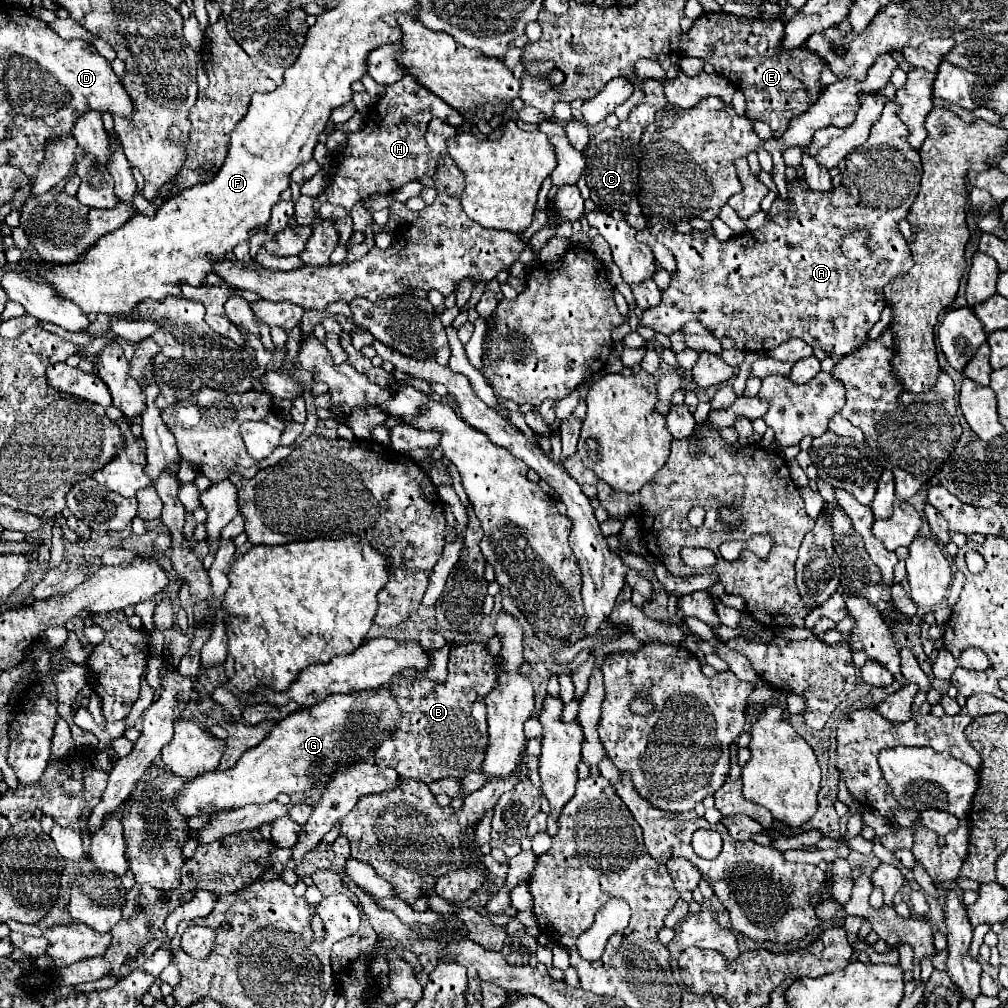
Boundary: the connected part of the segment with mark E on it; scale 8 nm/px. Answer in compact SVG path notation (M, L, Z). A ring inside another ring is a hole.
M704 12L700 18L694 20L694 26L680 36L680 50L684 56L694 56L712 64L718 74L736 84L746 94L746 116L752 120L766 122L776 138L786 132L786 126L792 116L804 114L822 94L820 74L826 68L826 62L808 48L794 48L794 52L782 52L782 36L766 36L766 20L762 18L750 20L726 12Z

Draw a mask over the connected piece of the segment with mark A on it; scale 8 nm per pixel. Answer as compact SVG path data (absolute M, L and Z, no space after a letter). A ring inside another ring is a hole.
M886 102L866 144L854 148L854 152L846 156L846 170L832 180L832 192L812 192L806 182L798 180L790 184L788 196L796 210L788 214L788 226L778 226L770 220L762 228L734 236L728 242L718 242L710 230L696 230L692 234L680 234L676 230L660 232L656 240L674 254L678 264L668 290L662 292L660 306L646 310L640 324L644 322L644 326L670 336L687 322L698 320L706 324L716 338L734 338L736 348L744 352L768 352L792 338L802 338L812 348L822 348L836 356L856 352L866 342L868 332L880 320L886 306L882 288L896 276L906 274L914 264L912 252L898 228L898 222L906 218L908 208L916 200L922 176L920 154L906 144L908 134L906 124L898 118L898 104ZM854 226L870 232L870 246L874 252L870 258L850 260L842 254L840 240Z

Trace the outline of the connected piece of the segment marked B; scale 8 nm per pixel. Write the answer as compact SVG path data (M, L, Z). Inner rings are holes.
M464 644L456 646L450 650L450 660L448 660L448 678L444 682L434 682L434 680L418 680L418 678L404 678L402 674L394 676L390 680L392 694L398 698L398 704L402 708L402 720L400 726L396 728L394 736L386 738L376 754L374 760L378 766L390 766L394 768L400 776L420 780L424 784L430 784L440 778L462 778L472 770L478 770L482 766L484 754L486 754L486 744L488 744L488 722L486 722L486 704L484 698L494 688L494 658L488 654L486 644Z

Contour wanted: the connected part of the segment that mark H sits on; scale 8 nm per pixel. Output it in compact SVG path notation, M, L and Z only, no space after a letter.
M406 74L400 82L386 86L384 96L376 102L370 114L370 122L366 122L358 132L348 134L344 150L334 154L338 160L338 172L342 174L334 174L334 180L330 180L330 186L324 190L327 201L350 211L356 202L362 202L374 194L390 194L406 182L422 176L434 176L438 164L434 164L424 138L426 124L434 116L446 120L454 128L464 124L464 116L460 112L450 108L450 104L446 104L440 96L434 96L428 88L422 88L410 74Z

